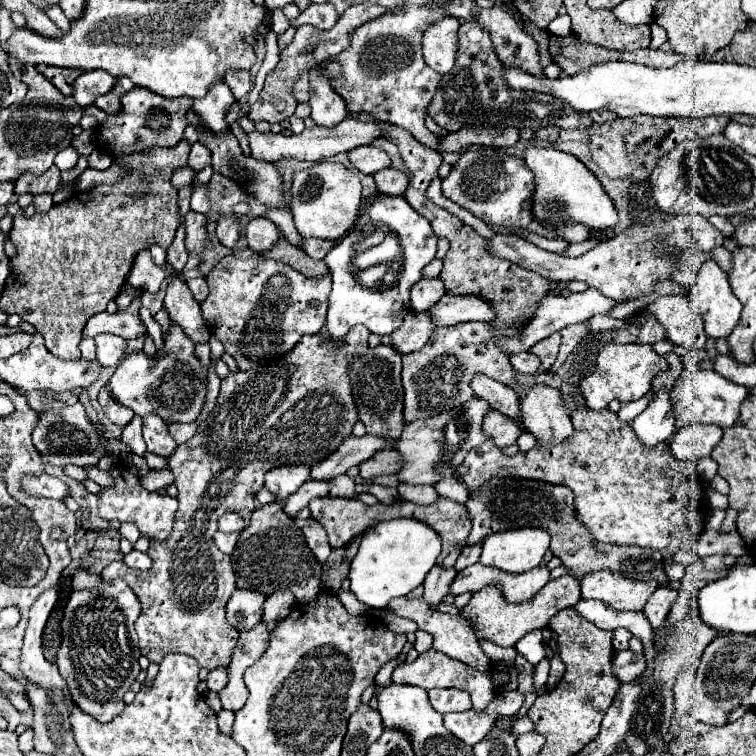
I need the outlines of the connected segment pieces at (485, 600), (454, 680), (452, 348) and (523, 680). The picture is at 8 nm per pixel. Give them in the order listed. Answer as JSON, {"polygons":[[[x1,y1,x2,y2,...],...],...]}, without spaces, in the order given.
{"polygons":[[[564,574,564,576,556,578,556,580,550,580,542,588,542,592,538,592,538,596,534,596,534,600,530,600,530,604,510,604,502,596,502,592,498,592,498,588,482,588,464,606,462,616,468,622,478,624,482,638,492,640,498,646,516,646,516,642,520,638,524,638,524,634,528,634,528,632,532,632,536,628,544,628,548,624,550,616,554,616,562,608,576,606,580,598,582,598,580,596,580,582,574,580,572,576]],[[430,650,420,654,414,662,404,662,400,664,394,672,392,672,392,682,396,684,414,684,420,686,424,690,432,690,432,688,460,688,470,692,472,696,472,708,478,712,484,712,486,706,496,698,496,686,490,678,490,670,488,672,478,672,474,668,470,668,468,664,462,664,460,660,454,660,438,650]],[[466,322,456,326,446,326,434,330,428,344,416,352,402,356,402,384,406,388,404,400,404,422,410,424,418,418,432,418,444,410,454,410,470,400,474,394,470,390,470,378,480,372,498,380,502,384,516,386,514,370,510,368,508,356,496,346,496,332,482,322]],[[518,654,518,656,516,656,516,668,520,670,520,672,518,672,518,690,526,696,526,700,524,700,522,708,512,716,512,722,518,720,518,718,522,718,522,716,526,716,526,712,530,710,530,706,534,704,534,700,536,700,536,696,538,696,538,692,534,690,534,682,532,682,534,666,528,664,524,656]]]}

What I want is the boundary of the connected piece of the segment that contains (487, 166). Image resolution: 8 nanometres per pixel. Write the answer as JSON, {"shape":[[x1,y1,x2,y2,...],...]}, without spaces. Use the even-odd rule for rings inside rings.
{"shape":[[468,148,466,152,458,154,458,162,452,164,450,174,442,180,442,192,446,198,466,208,474,216,482,218,490,226,526,228,546,238,552,238,554,234,540,228,530,214,530,196,534,192,534,176,524,166,524,160,518,156,504,154,496,148,480,148,480,150],[524,200,526,200,526,212,524,212]]}

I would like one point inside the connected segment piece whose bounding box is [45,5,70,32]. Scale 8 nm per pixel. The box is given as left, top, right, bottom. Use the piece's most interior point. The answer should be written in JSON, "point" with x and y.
{"point":[54,12]}

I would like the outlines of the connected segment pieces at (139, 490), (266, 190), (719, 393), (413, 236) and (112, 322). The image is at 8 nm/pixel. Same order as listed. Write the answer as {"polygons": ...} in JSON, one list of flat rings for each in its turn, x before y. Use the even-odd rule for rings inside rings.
{"polygons":[[[118,462,112,470,108,470,108,474,112,476,112,482,116,482,116,486,103,488,98,494,99,515,105,520,120,520,120,522,132,522,138,526,138,530,146,536,150,536,152,540,164,540,172,526,174,526,174,514,178,508,176,498,170,496,162,496,158,492,148,492,142,484,140,478,136,474,132,474,128,470,128,466,124,462]],[[190,110,186,114,188,122,194,124,198,128,198,136,200,136,200,142,206,144,206,148,210,148,212,152,212,168,228,178,234,178,238,180,242,186,246,186,260,202,264,204,278,204,282,206,282,176,278,174,278,170,270,164,270,162,264,162,264,160,256,160,252,156,244,156,240,146,238,146,238,140,234,134,226,132,226,136,214,136,214,132,202,132,202,122,198,120,198,116,194,116,194,112]],[[696,370,690,376,680,376,674,382,672,404,676,414,680,414,688,424,718,424,722,428,730,428,738,418,738,408,744,398,748,398,750,388,734,384,720,376,714,370]],[[378,196,358,218,356,228,346,232,342,242,338,242,324,258,324,264,328,266,328,272,332,276,332,292,330,292,330,308,328,308,328,332,334,338,342,338,348,334,350,328,356,324,364,324,370,328,370,332,386,336,392,334,404,320,404,316,410,312,410,288,422,278,422,268,436,258,436,246,438,236,430,228,428,220,420,216,404,196],[374,224,376,228,388,228,392,230,402,246,402,258,396,264,382,264,374,266,370,270,372,280,362,286,362,270,356,266,356,236,360,234,360,228]],[[126,282,121,290,121,292,126,291,135,293,130,306,124,312,114,312,114,314,100,312,100,314,94,314,86,322,86,328,82,332,84,338,92,338,92,336,102,334,102,332,116,334,116,336,122,336,122,338,136,338,136,336,144,334,146,326,138,318,138,308,141,306,141,291,128,282]]]}

